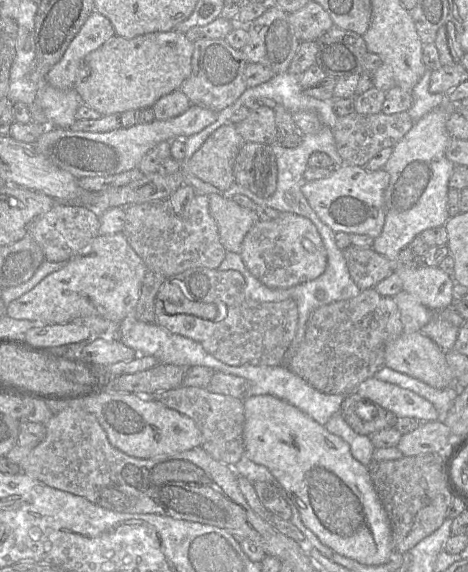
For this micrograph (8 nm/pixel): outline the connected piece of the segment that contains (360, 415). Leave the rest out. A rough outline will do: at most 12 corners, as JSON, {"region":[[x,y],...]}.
{"region":[[356,392],[340,408],[359,435],[394,427],[397,417]]}

